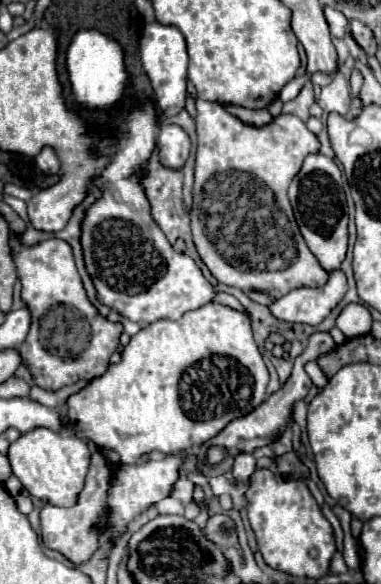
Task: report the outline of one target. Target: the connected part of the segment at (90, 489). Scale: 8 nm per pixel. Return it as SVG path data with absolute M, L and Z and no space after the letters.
M94 451L90 471L86 477L86 485L78 495L78 501L74 507L56 507L46 503L44 509L40 511L40 529L42 529L42 543L48 549L60 551L66 559L70 559L74 565L86 563L92 553L98 549L98 537L100 531L94 529L96 523L104 521L106 517L106 497L108 497L108 487L112 481L112 469L102 457L100 451Z

